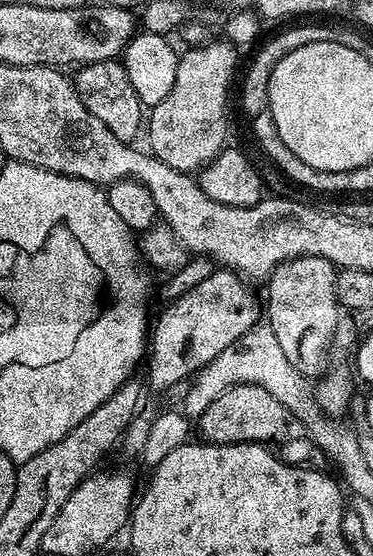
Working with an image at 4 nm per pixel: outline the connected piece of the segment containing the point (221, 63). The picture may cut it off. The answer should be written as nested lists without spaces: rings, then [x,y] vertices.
[[[209,40],[202,46],[188,47],[177,59],[171,92],[147,114],[148,149],[163,160],[163,164],[171,164],[171,168],[184,174],[204,170],[205,165],[227,146],[225,129],[229,122],[225,119],[225,109],[229,106],[229,85],[237,70],[239,50],[228,40],[220,41]]]

